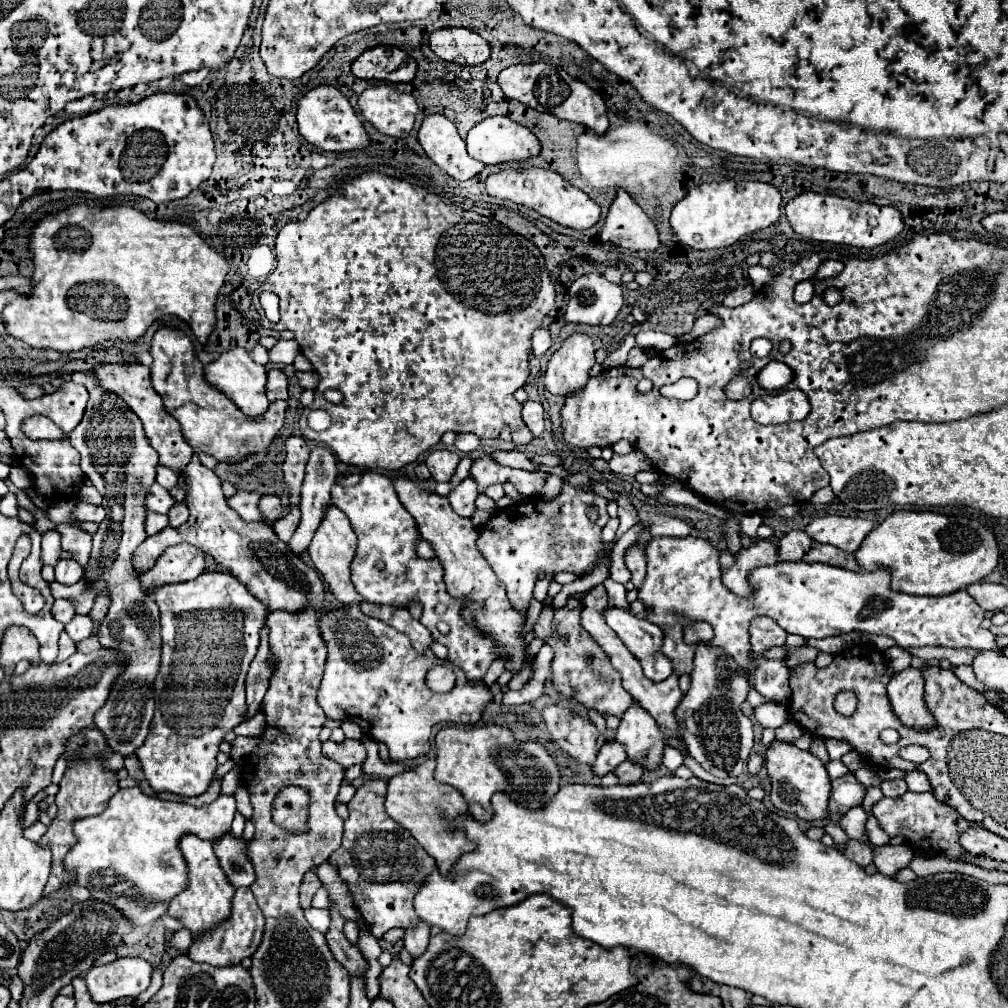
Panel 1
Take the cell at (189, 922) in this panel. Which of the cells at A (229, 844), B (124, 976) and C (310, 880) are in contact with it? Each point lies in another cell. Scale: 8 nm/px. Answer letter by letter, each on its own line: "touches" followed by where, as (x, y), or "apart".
A: touches (220, 867)
B: apart
C: apart

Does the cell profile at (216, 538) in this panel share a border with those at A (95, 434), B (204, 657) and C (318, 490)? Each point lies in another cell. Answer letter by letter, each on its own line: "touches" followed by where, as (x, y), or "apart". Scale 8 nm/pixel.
A: touches (133, 555)
B: touches (245, 587)
C: touches (293, 551)

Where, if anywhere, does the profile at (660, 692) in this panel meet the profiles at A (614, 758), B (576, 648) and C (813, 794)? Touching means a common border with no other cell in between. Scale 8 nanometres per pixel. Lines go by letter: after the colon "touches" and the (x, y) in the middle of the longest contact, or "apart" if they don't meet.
A: apart
B: touches (603, 651)
C: apart

